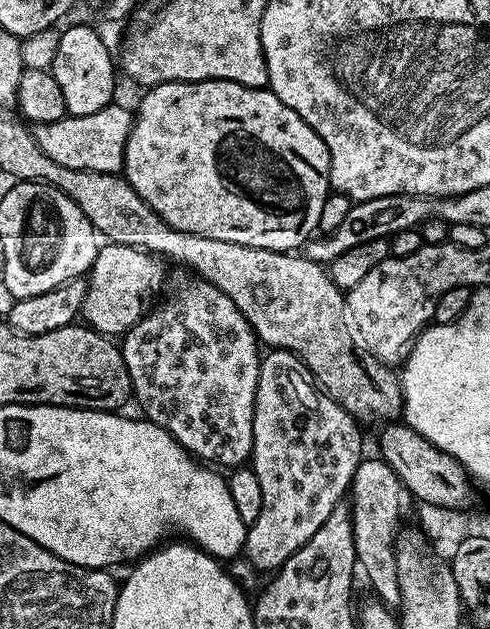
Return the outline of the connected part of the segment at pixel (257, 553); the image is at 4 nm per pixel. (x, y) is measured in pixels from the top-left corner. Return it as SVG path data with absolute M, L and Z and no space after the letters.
M270 348L261 355L261 359L260 376L256 384L256 404L252 416L252 436L254 437L252 468L256 472L256 480L260 480L260 493L264 495L264 504L260 504L260 516L256 516L256 520L246 531L244 556L254 565L255 571L277 572L298 549L308 544L308 540L312 540L312 535L319 530L320 524L324 524L324 520L328 520L328 516L332 516L332 512L347 497L350 482L354 478L356 468L362 463L364 451L362 451L362 434L358 431L359 423L344 408L340 408L340 404L336 404L326 395L325 390L315 382L312 372L296 355L287 350Z

